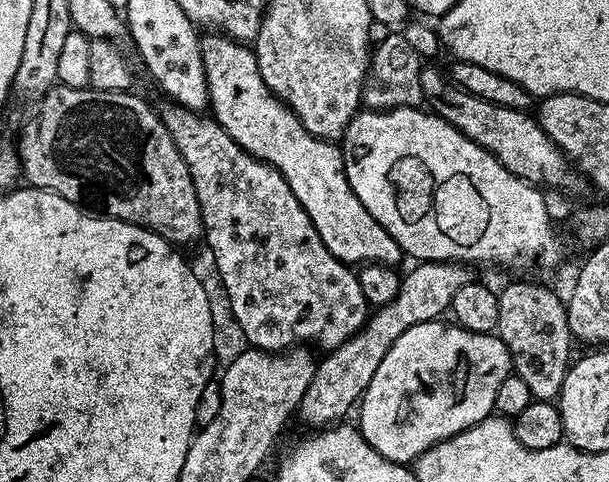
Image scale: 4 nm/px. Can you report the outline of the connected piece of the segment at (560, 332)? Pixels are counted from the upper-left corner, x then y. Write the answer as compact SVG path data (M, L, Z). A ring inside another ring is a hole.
M512 281L504 290L499 290L496 329L501 341L509 348L514 376L530 387L530 395L535 400L555 402L574 357L574 338L565 298L532 281Z

